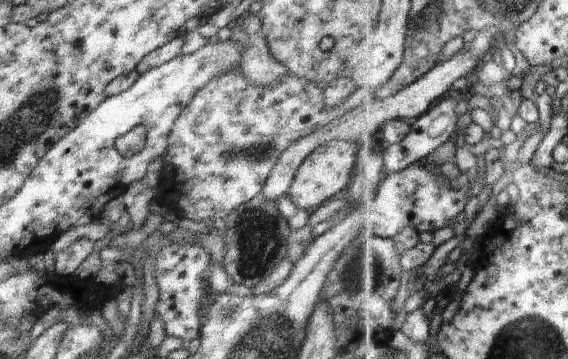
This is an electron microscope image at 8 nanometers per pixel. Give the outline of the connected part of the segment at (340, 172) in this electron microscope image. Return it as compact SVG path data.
M328 141L317 146L302 162L287 195L301 209L315 210L325 201L342 196L353 173L358 144L350 141Z

